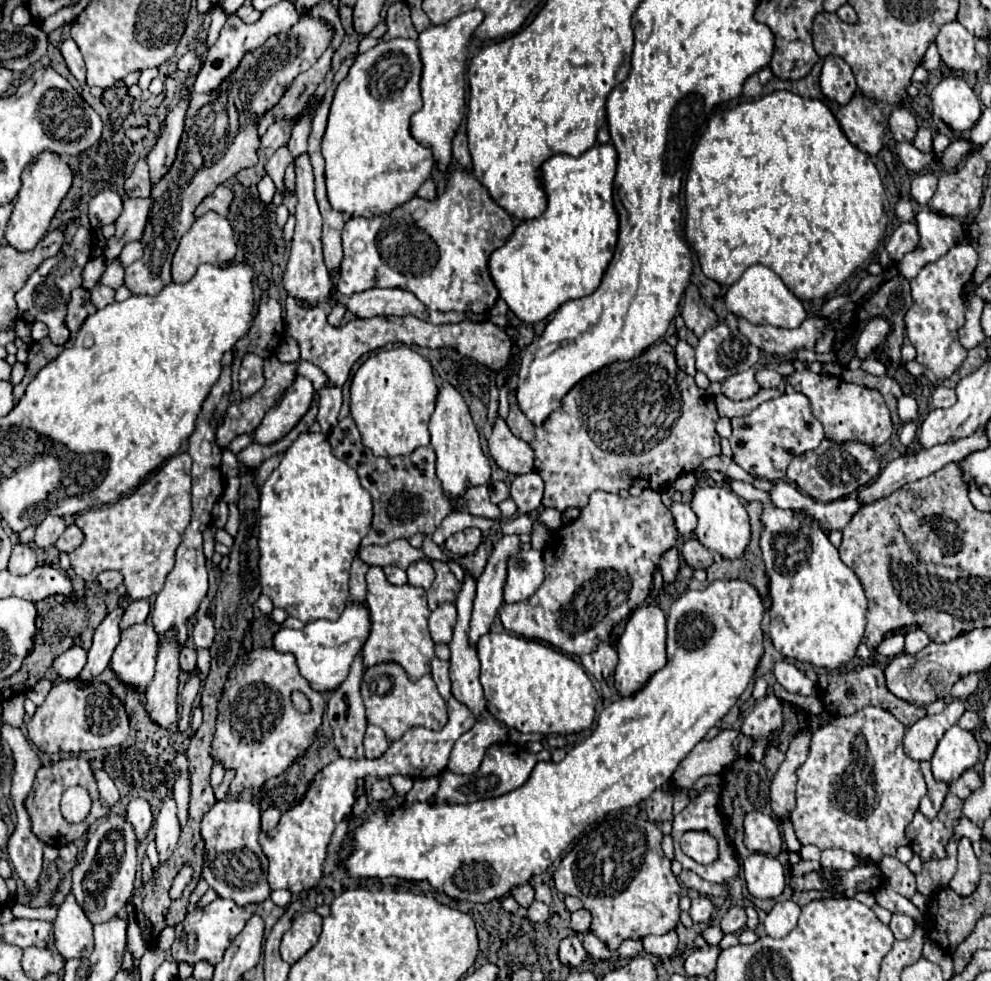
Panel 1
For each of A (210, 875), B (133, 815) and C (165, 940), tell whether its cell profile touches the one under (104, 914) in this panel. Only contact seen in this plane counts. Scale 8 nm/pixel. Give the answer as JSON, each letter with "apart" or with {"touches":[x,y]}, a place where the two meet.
{"A":"apart","B":{"touches":[131,828]},"C":"apart"}

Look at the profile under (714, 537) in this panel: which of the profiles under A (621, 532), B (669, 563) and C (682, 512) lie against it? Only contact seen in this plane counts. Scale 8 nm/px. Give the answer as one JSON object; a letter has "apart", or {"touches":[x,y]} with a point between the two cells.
{"A":"apart","B":"apart","C":{"touches":[696,517]}}

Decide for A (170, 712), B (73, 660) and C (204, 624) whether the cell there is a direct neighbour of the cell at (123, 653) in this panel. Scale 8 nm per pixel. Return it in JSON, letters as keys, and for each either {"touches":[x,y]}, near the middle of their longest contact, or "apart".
{"A":{"touches":[154,668]},"B":"apart","C":"apart"}

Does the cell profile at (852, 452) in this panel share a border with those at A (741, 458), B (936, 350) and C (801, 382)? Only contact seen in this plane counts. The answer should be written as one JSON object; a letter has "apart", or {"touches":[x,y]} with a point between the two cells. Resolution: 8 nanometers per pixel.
{"A":{"touches":[799,455]},"B":"apart","C":{"touches":[850,441]}}

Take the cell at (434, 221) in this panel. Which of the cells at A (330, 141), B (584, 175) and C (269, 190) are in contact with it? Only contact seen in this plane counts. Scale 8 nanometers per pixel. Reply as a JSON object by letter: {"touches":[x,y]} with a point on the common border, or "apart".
{"A":{"touches":[382,214]},"B":{"touches":[488,260]},"C":"apart"}

